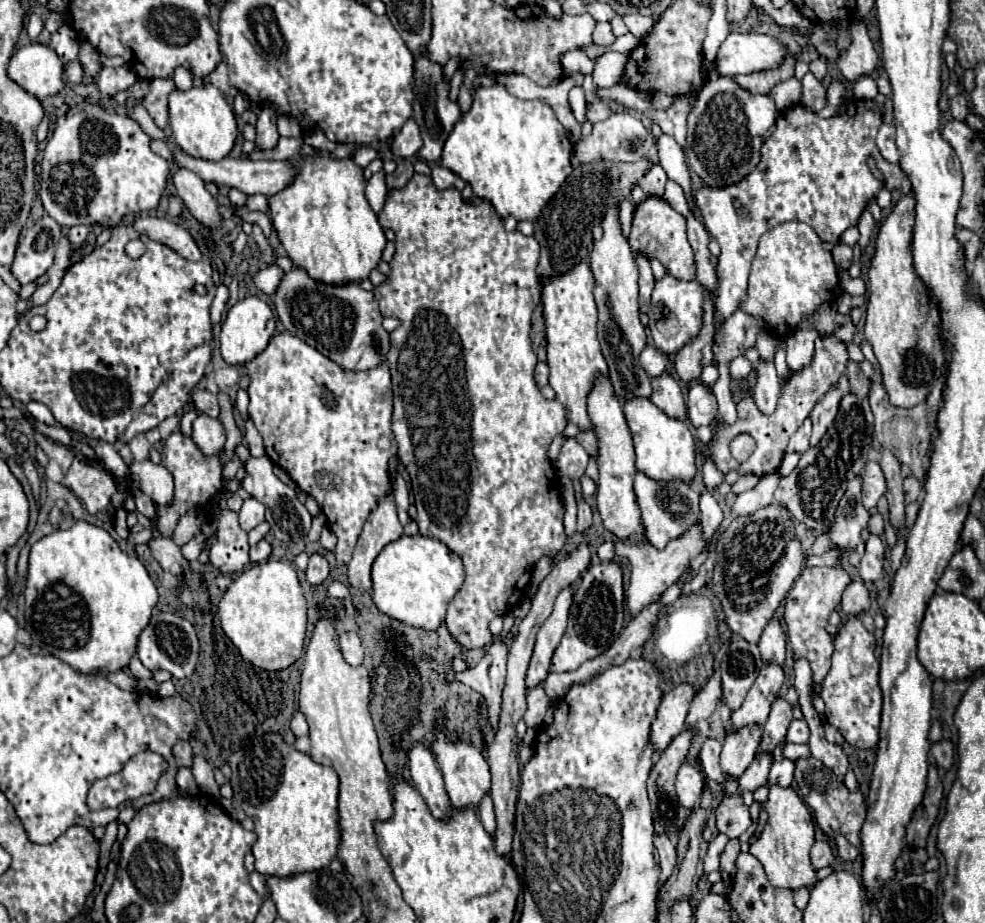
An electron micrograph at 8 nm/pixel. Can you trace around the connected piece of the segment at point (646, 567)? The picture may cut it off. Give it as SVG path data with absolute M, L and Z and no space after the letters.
M695 522L691 528L687 528L687 532L671 540L663 550L657 550L651 544L627 544L620 540L616 541L614 546L616 555L623 555L631 562L631 582L627 590L627 606L631 614L637 614L649 602L657 600L671 584L675 584L677 578L683 574L683 570L689 566L689 562L699 552L703 552L705 546L707 546L707 540L703 538L701 522Z

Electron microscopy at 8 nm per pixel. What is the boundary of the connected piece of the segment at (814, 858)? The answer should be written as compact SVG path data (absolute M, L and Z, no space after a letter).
M827 838L817 840L813 844L813 848L811 848L811 862L813 862L813 866L817 870L823 868L823 866L829 866L833 862L833 858L835 858L833 856L833 846L831 846L831 842Z

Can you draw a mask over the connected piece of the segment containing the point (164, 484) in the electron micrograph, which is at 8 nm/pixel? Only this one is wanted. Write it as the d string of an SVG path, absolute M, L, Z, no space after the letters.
M149 460L133 462L129 466L129 476L135 480L135 486L157 504L159 510L173 504L173 478L161 464L153 464Z

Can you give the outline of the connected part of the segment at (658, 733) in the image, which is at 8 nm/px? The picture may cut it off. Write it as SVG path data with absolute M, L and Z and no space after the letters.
M689 682L677 684L671 692L663 696L657 718L651 726L651 742L655 746L655 752L663 750L663 746L667 746L667 742L671 742L671 738L675 738L679 730L683 730L693 696L695 686Z

